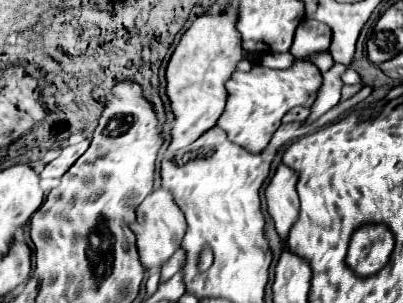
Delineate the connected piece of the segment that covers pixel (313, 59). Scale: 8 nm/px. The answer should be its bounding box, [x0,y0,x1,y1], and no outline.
[306,51,334,71]

